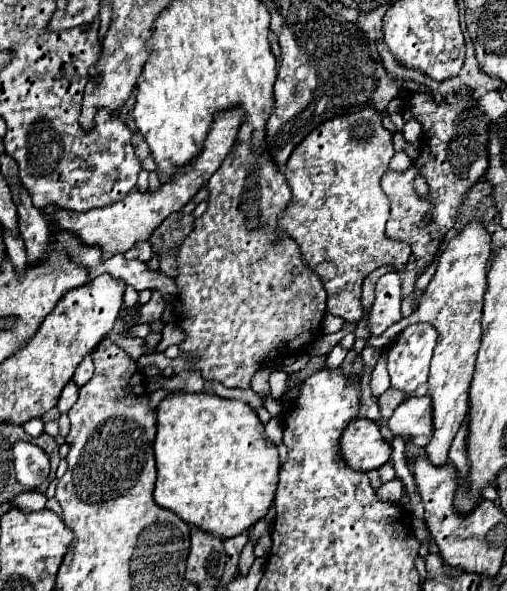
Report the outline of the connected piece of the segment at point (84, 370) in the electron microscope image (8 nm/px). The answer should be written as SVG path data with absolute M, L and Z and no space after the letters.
M88 355L88 357L84 357L84 361L78 365L72 381L74 381L78 387L82 387L82 385L86 385L86 383L90 381L92 375L94 375L94 365L92 365L92 357Z

